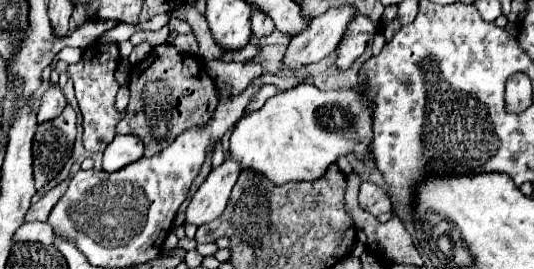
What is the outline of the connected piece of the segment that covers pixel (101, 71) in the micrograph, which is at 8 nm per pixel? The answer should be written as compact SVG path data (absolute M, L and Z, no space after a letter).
M119 43L89 45L85 51L91 51L93 57L69 65L69 75L73 79L75 97L83 115L83 145L87 151L105 151L105 147L115 137L115 127L119 119L123 119L123 113L115 111L115 95L119 89L119 83L115 81L115 71L121 57Z

